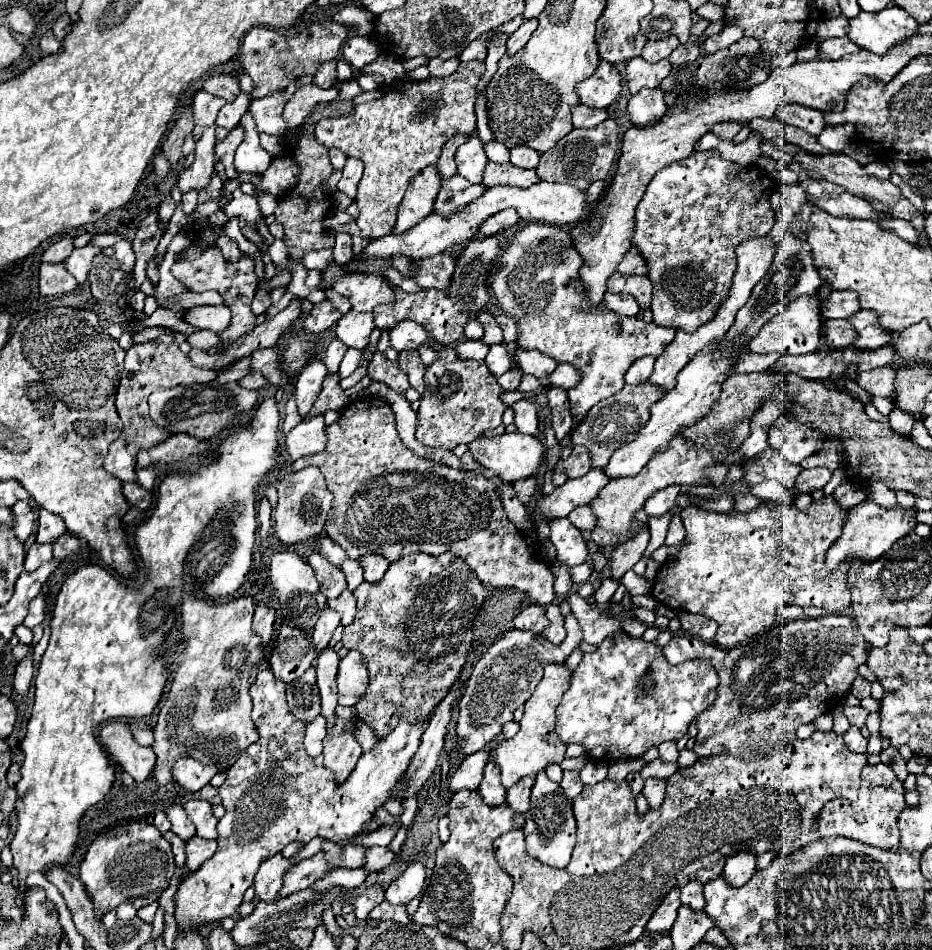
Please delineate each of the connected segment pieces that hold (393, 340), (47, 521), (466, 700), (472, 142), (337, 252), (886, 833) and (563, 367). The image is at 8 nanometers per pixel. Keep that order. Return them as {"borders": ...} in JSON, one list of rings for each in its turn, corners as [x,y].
{"borders":[[[[406,320],[404,324],[398,324],[396,328],[390,330],[390,344],[398,352],[400,350],[416,350],[420,346],[432,344],[432,338],[424,326]]],[[[36,508],[36,512],[38,512],[38,532],[36,532],[38,542],[52,542],[60,532],[66,532],[64,520],[60,520],[60,516],[50,514],[48,510],[42,508]]],[[[572,614],[566,616],[566,640],[562,644],[548,642],[542,634],[508,630],[500,640],[490,644],[488,648],[474,658],[474,650],[470,648],[468,660],[462,670],[460,680],[460,698],[458,698],[458,722],[456,734],[460,750],[468,756],[484,748],[494,736],[500,734],[504,722],[512,720],[512,712],[522,706],[534,692],[536,684],[542,680],[542,672],[546,664],[562,664],[572,650],[580,644],[582,630]]],[[[472,136],[456,152],[456,170],[460,176],[464,176],[472,184],[482,182],[482,172],[486,164],[488,164],[488,158],[484,154],[484,148],[478,136]]],[[[346,232],[336,234],[336,246],[334,246],[332,252],[334,252],[334,262],[336,264],[348,264],[352,260],[352,256],[354,256],[350,234],[346,234]]],[[[876,764],[864,766],[862,772],[862,786],[860,786],[860,798],[856,804],[848,804],[846,800],[832,800],[828,802],[818,818],[818,834],[820,836],[844,836],[850,840],[864,842],[868,846],[878,846],[878,848],[898,848],[900,846],[900,832],[896,826],[898,814],[906,808],[904,802],[904,784],[896,778],[892,768],[888,764]]],[[[558,364],[558,368],[550,376],[550,386],[570,390],[572,386],[576,386],[580,382],[578,376],[580,376],[580,372],[572,364]]]]}

